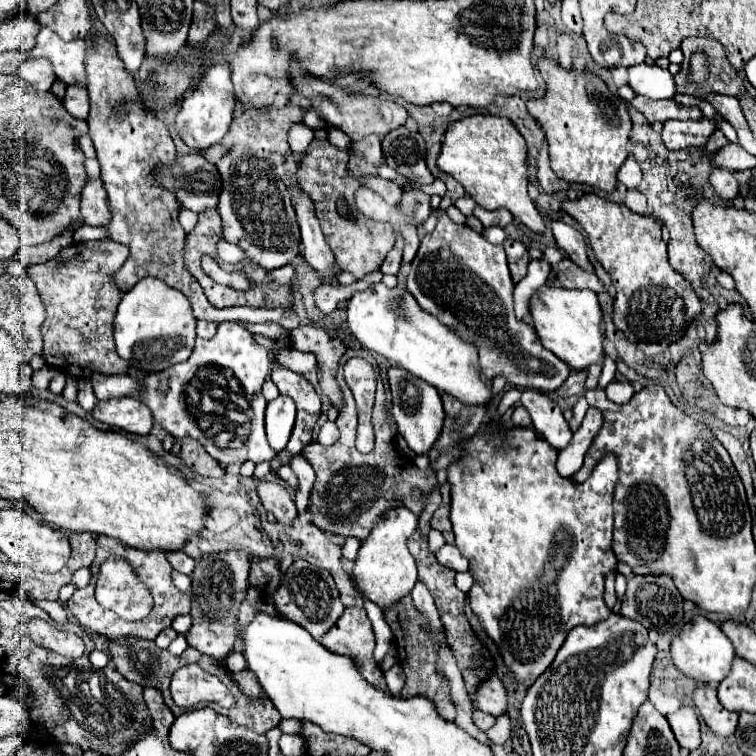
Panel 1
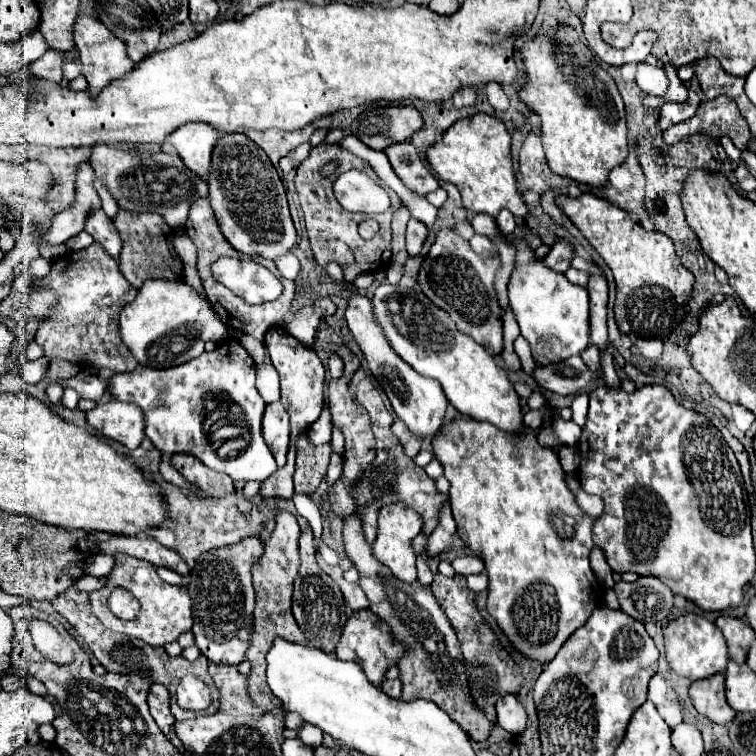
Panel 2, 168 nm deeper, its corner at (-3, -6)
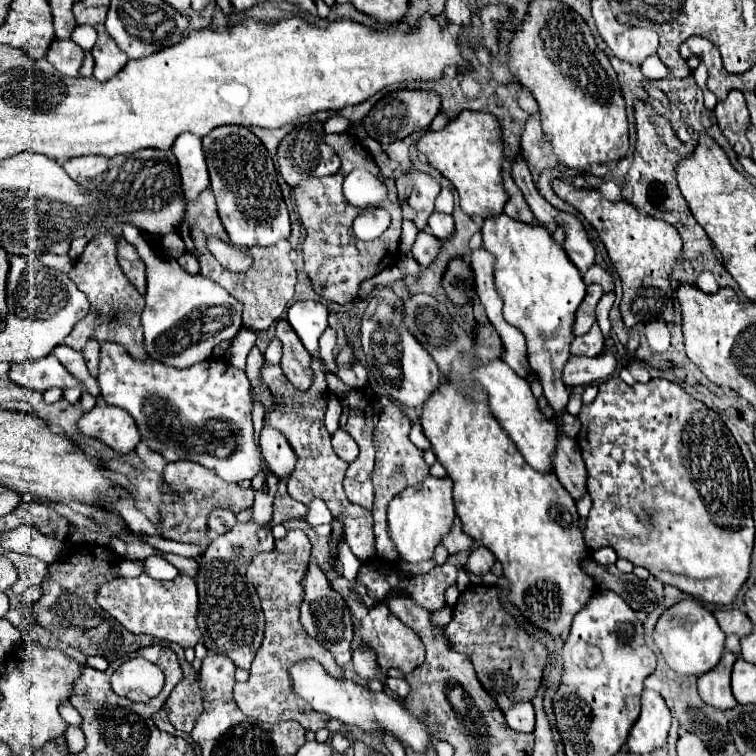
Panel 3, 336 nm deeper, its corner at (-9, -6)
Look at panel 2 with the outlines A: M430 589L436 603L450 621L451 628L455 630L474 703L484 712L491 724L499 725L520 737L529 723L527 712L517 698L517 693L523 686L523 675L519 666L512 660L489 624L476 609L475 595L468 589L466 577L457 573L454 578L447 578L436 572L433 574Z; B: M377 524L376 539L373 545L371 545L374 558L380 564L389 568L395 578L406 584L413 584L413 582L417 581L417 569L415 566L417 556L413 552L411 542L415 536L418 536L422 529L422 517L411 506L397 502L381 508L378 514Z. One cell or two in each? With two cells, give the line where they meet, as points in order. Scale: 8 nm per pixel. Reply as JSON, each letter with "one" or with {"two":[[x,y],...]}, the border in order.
{"A":{"two":[[516,695],[514,693],[505,693],[496,701],[494,711],[497,724]]},"B":"one"}

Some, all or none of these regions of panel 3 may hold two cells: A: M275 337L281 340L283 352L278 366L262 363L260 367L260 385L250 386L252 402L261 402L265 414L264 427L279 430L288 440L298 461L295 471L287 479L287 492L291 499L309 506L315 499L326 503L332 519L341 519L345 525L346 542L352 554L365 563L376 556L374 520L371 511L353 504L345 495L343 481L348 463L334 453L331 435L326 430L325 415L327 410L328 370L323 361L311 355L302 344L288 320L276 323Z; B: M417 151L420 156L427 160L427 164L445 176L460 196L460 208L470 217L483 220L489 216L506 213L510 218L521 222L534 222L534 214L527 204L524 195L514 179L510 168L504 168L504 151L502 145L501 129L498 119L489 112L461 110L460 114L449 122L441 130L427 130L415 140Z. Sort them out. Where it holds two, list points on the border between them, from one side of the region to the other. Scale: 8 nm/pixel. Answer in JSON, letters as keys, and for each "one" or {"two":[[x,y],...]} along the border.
{"A":{"two":[[311,355],[312,378],[305,390],[297,389],[288,382],[279,366]]},"B":{"two":[[504,168],[501,171],[501,179],[507,199],[502,208],[503,212]]}}

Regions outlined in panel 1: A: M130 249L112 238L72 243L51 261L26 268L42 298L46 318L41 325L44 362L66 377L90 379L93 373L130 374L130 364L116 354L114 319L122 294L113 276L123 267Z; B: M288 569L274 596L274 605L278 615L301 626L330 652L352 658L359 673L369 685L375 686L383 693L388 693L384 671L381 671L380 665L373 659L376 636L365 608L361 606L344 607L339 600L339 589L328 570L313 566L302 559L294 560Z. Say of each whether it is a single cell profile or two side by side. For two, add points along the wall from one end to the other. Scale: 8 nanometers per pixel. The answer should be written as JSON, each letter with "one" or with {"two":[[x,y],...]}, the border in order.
{"A":"one","B":{"two":[[344,607],[336,622],[320,638],[320,641]]}}

